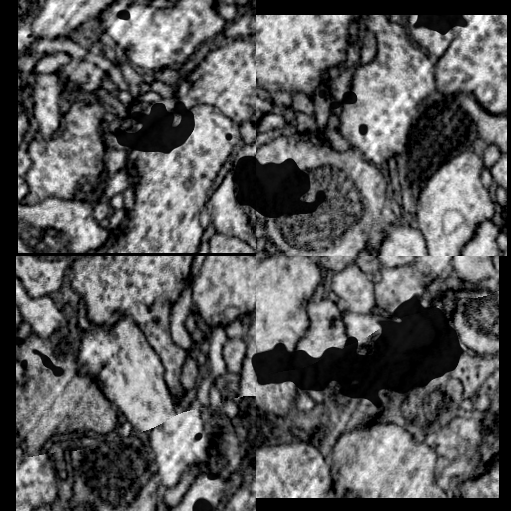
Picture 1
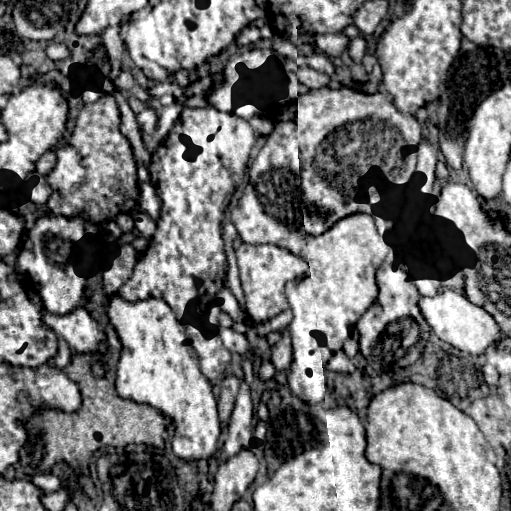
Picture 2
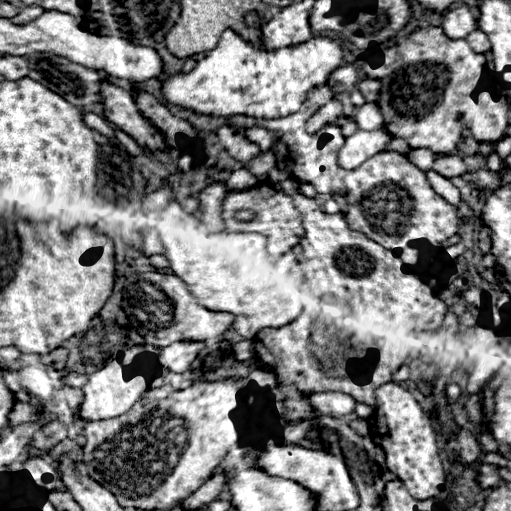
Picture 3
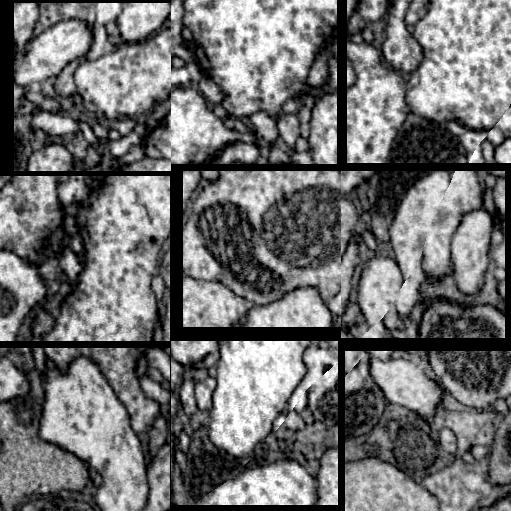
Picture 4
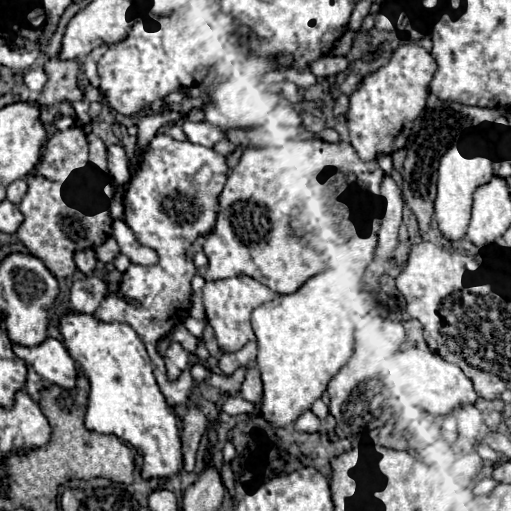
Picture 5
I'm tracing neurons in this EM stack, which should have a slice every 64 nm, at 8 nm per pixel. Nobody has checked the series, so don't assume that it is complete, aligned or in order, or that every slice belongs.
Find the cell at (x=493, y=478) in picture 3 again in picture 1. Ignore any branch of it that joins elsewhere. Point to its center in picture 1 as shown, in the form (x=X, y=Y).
(x=376, y=121)

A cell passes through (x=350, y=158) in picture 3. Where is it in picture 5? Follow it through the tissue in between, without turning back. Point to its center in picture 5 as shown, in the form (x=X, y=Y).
(x=125, y=237)

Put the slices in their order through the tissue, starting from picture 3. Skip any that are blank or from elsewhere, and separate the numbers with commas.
3, 5, 2, 4, 1

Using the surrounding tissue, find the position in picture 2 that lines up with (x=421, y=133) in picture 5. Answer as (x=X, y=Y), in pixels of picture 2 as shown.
(x=454, y=80)

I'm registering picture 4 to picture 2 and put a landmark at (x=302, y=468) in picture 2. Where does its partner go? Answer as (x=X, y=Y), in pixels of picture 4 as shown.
(x=244, y=485)

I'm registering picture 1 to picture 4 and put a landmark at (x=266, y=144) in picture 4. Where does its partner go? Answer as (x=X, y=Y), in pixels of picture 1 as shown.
(x=298, y=112)

